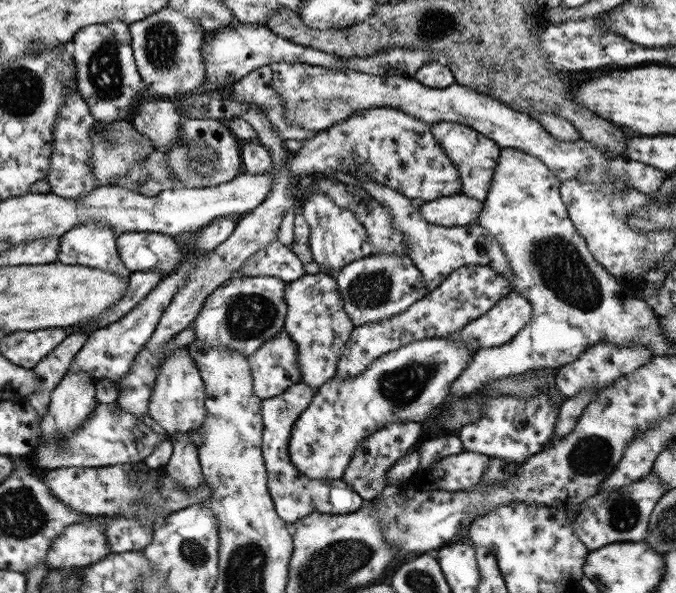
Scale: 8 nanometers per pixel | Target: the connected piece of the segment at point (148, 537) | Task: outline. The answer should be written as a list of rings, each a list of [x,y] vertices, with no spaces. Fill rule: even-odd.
[[[116,517],[106,519],[103,527],[112,553],[141,552],[154,542],[154,525],[142,526],[139,520]]]

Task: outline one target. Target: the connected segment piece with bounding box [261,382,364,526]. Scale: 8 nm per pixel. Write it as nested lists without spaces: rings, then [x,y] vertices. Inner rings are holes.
[[[306,383],[289,386],[282,394],[262,401],[263,418],[262,456],[267,471],[267,484],[276,513],[289,526],[306,518],[308,514],[320,512],[328,515],[342,515],[357,512],[364,506],[364,499],[344,480],[317,479],[312,481],[298,473],[288,456],[288,445],[292,427],[296,419],[311,404],[315,389]]]

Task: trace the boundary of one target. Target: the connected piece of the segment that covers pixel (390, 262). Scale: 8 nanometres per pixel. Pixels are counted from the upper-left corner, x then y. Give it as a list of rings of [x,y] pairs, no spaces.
[[[380,254],[361,258],[344,266],[333,275],[344,310],[356,327],[386,320],[408,310],[428,294],[422,273],[408,254]]]

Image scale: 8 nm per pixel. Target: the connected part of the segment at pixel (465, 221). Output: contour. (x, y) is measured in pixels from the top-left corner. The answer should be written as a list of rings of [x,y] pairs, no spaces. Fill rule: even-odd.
[[[458,192],[431,201],[426,200],[419,209],[423,219],[431,225],[463,227],[477,222],[483,208],[481,200]]]

